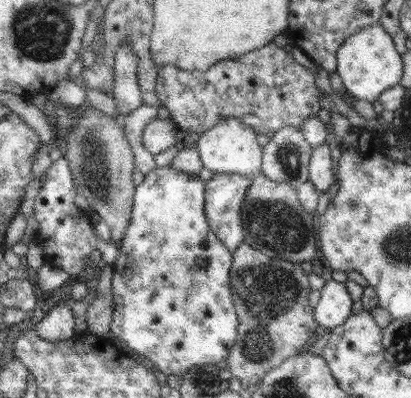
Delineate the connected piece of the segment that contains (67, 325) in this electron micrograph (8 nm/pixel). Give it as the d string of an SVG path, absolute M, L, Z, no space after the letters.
M67 303L52 308L36 325L34 331L45 341L57 342L73 338L78 319Z

